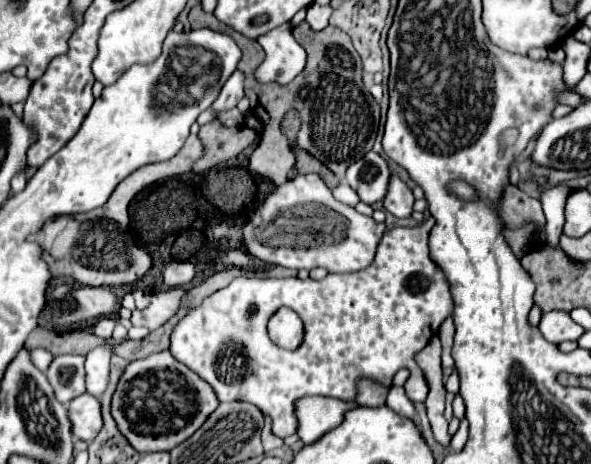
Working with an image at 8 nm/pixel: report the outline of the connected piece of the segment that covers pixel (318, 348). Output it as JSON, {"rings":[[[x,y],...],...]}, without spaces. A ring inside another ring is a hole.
{"rings":[[[428,216],[414,228],[386,230],[374,262],[358,272],[328,274],[322,280],[300,278],[236,278],[226,288],[208,296],[198,308],[190,310],[174,328],[170,352],[172,356],[194,370],[206,380],[220,402],[242,400],[260,408],[264,416],[272,418],[272,432],[286,438],[296,432],[294,402],[302,396],[330,396],[354,400],[356,380],[366,376],[384,386],[392,386],[392,376],[400,368],[420,370],[414,356],[436,336],[440,324],[452,316],[454,304],[450,296],[450,284],[438,264],[428,254],[428,232],[434,226],[434,218]],[[278,308],[292,308],[304,322],[304,344],[294,350],[282,350],[274,346],[266,332],[268,316]]]}

